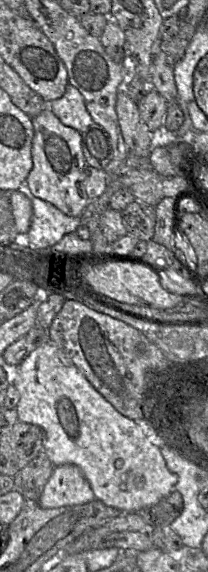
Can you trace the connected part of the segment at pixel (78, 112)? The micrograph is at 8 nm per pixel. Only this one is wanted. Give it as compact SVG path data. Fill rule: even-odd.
M69 83L64 95L59 99L47 102L47 107L62 124L79 132L83 132L94 122L87 111L83 95Z

